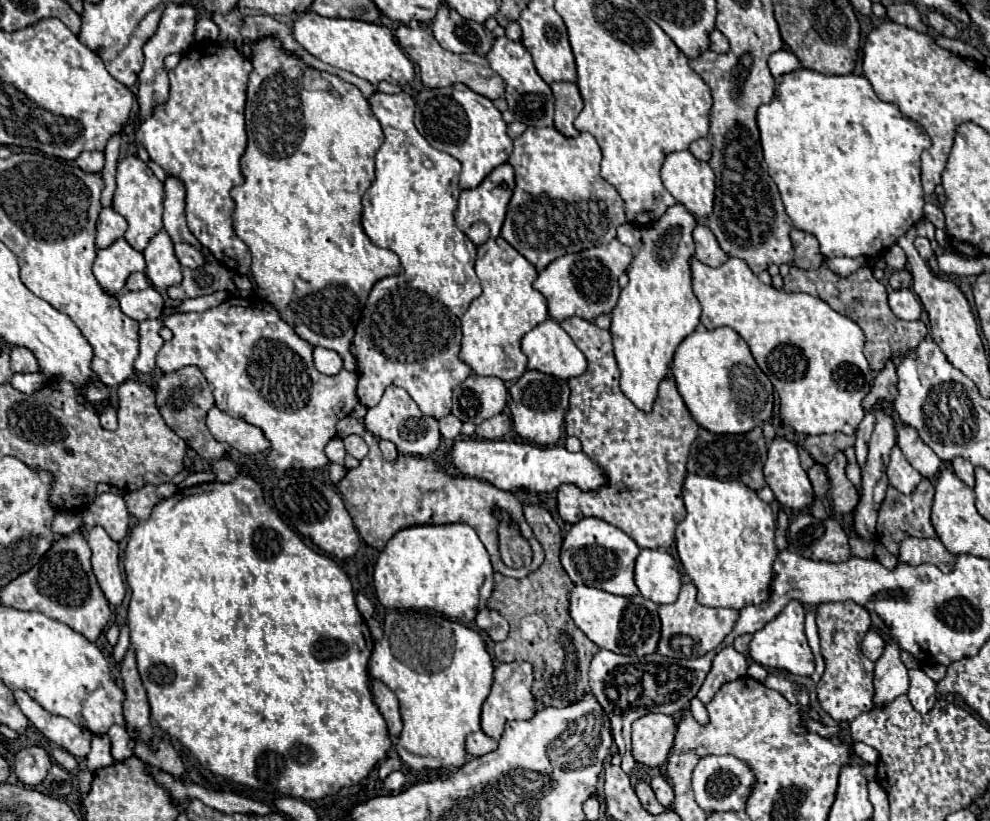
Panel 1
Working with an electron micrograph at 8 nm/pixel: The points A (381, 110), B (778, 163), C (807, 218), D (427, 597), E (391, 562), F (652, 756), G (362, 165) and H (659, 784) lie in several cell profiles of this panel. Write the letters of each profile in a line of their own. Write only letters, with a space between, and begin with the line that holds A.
A
B C
D E
F
G
H

